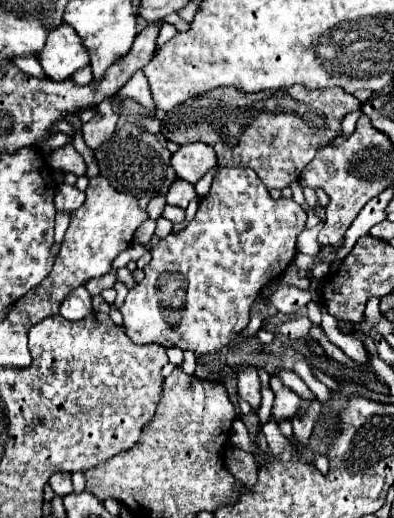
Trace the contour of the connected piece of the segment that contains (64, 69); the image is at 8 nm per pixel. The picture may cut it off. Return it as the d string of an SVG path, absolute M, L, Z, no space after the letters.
M62 24L50 32L44 50L38 54L38 60L46 76L54 82L60 82L70 78L76 70L86 68L90 64L90 54L86 48L82 48L82 40L78 40L74 28L70 28L70 24Z

